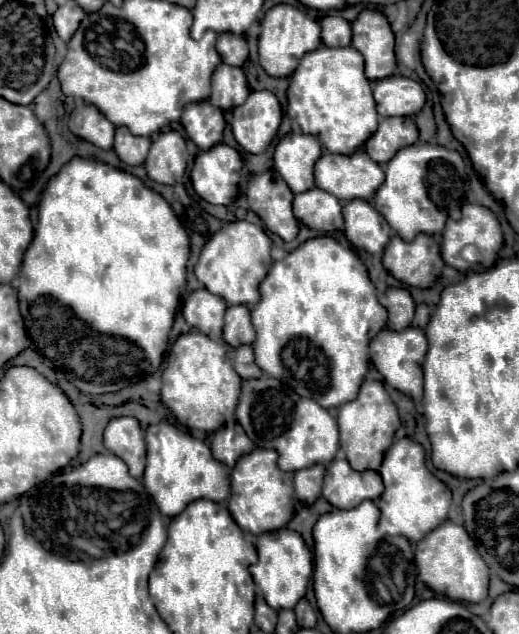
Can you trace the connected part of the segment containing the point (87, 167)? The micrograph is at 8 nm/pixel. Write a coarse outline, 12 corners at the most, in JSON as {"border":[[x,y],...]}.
{"border":[[129,172],[43,190],[19,298],[53,296],[155,372],[189,236]]}

